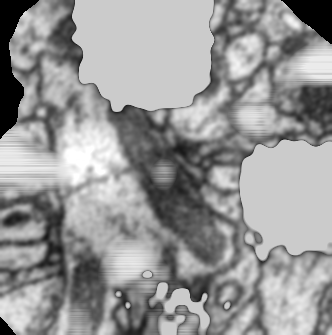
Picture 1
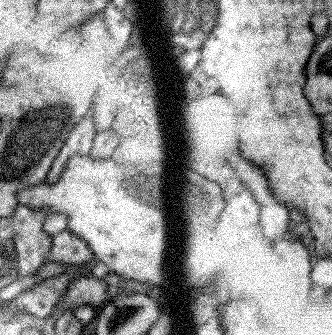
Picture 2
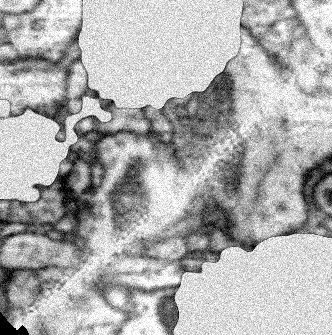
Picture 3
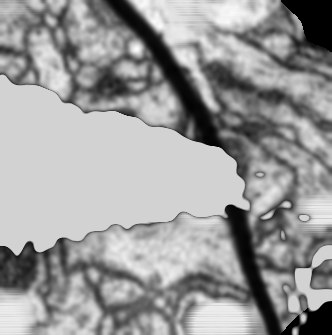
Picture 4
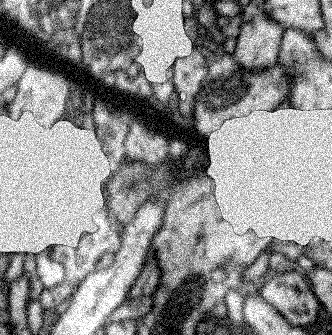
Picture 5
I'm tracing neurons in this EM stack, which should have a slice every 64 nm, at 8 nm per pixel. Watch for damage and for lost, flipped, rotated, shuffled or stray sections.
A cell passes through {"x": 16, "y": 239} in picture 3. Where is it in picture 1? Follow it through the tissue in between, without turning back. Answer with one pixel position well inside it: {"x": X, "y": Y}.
{"x": 244, "y": 54}

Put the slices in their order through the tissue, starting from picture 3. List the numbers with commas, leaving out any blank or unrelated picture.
3, 4, 2, 1, 5

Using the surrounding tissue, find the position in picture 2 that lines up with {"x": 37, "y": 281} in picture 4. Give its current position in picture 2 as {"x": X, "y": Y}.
{"x": 30, "y": 185}

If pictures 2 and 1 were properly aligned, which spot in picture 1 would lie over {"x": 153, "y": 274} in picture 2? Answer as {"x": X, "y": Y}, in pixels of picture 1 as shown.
{"x": 75, "y": 205}

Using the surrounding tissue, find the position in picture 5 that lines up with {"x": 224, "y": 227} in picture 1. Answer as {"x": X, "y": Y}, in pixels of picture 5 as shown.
{"x": 127, "y": 158}

